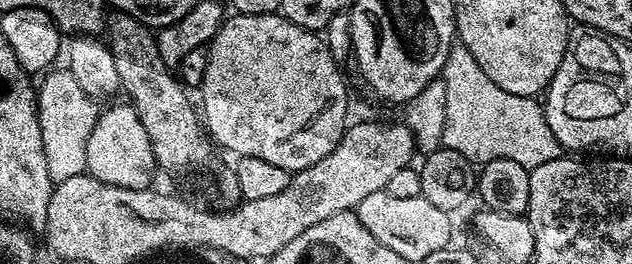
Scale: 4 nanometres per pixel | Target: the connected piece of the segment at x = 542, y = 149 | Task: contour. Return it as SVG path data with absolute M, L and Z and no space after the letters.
M453 43L444 63L442 79L446 86L446 130L443 147L458 150L458 154L462 154L467 160L480 166L492 160L509 160L518 162L518 166L529 170L542 166L542 162L557 160L562 155L560 144L546 122L543 103L531 96L510 94L494 86L494 82L490 82L490 74L485 74L482 66L474 62L474 54L470 54L470 50L466 50L464 44Z

